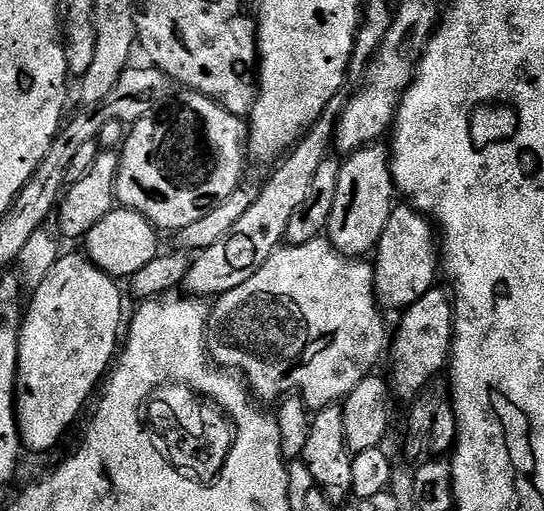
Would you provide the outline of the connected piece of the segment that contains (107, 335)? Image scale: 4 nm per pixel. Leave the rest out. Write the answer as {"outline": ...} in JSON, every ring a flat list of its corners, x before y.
{"outline":[[63,254,53,266,53,270,45,274,43,281,34,285,32,292,35,293,31,296,31,304,29,300,19,338,17,381,19,434,30,451,32,448,35,452,47,452,50,448,57,447,59,439,66,434,67,427,82,414,87,399,96,395,101,381,108,375,117,356,117,345,121,340,119,323,123,320,123,296,115,284,118,284,116,277,102,272,86,255]]}

